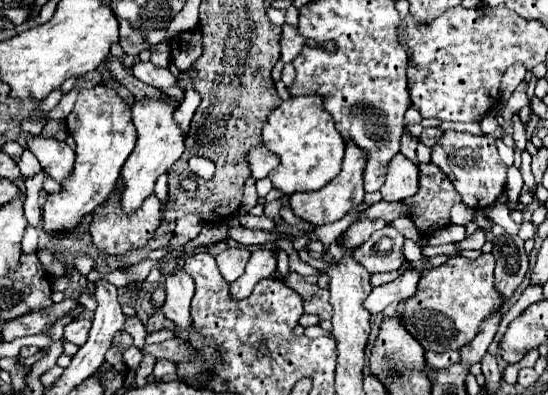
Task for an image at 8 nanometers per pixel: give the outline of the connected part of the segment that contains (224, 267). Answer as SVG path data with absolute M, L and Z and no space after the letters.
M227 248L215 256L219 272L229 284L245 272L245 264L249 260L249 254L251 252L247 248Z

